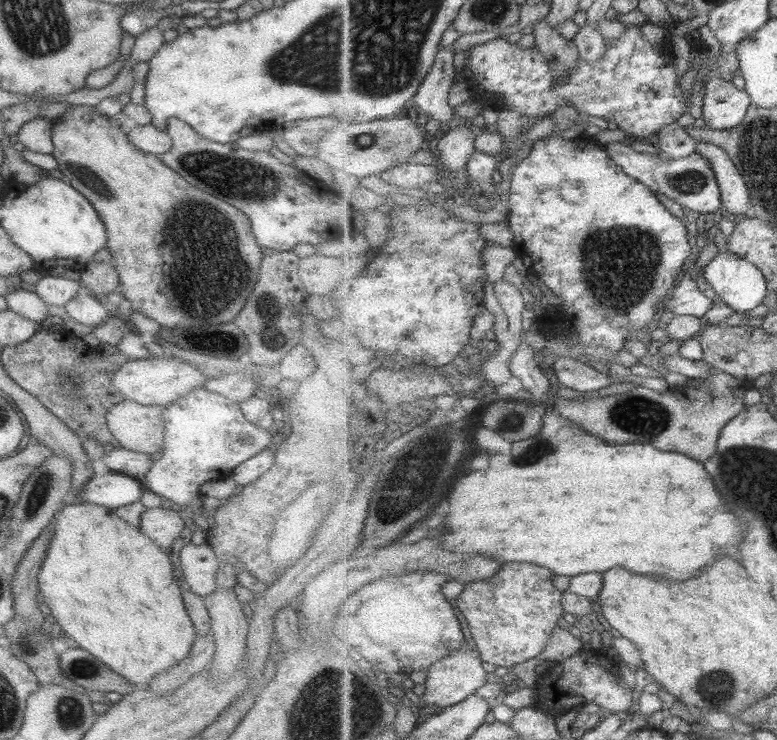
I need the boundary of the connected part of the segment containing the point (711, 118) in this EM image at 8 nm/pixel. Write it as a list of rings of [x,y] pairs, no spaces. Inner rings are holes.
[[[714,74],[706,86],[702,117],[711,129],[734,129],[746,120],[752,106],[752,96],[746,90]]]

